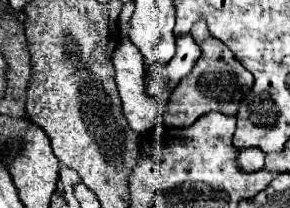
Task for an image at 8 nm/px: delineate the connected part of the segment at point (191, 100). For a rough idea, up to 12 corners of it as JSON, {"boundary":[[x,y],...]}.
{"boundary":[[205,21],[191,37],[201,57],[163,107],[165,125],[209,111],[235,115],[251,73]]}

